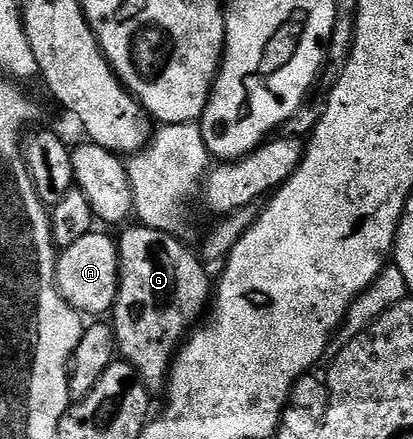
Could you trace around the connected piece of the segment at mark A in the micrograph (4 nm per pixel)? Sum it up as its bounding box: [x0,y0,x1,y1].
[55,230,119,318]

